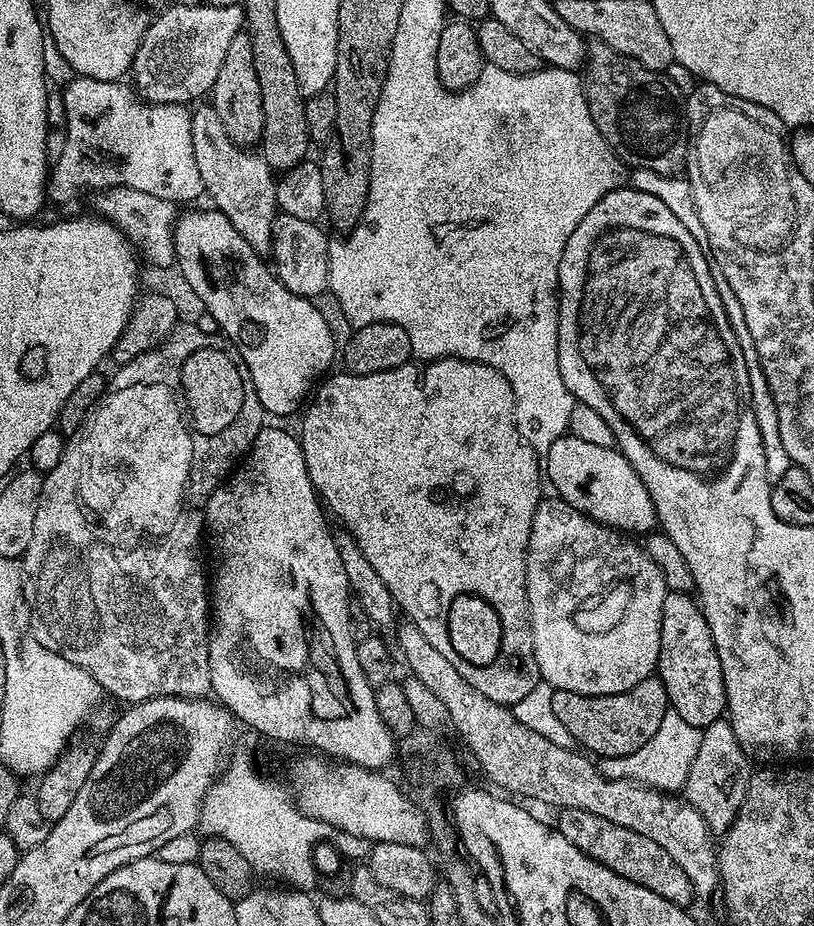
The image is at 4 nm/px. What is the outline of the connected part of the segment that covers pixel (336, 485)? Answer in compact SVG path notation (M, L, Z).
M455 358L409 362L374 374L340 370L337 376L331 376L315 389L311 397L312 405L303 409L304 421L300 424L300 432L298 431L302 454L306 458L306 470L323 507L331 515L333 512L345 524L341 525L348 535L358 542L366 558L370 558L370 564L374 566L374 570L378 570L378 578L386 582L386 590L390 590L399 611L408 615L405 617L415 624L418 630L422 630L422 634L426 634L426 642L430 642L444 655L452 663L454 670L458 670L458 674L462 674L462 678L466 678L466 682L470 682L470 686L478 690L478 694L486 694L490 702L509 706L522 702L522 698L526 698L526 694L530 694L530 690L534 690L534 686L541 683L532 645L532 615L528 609L526 566L530 526L542 499L542 460L518 430L516 399L514 390L510 390L510 382L506 382L503 374L490 366L479 364L476 360Z

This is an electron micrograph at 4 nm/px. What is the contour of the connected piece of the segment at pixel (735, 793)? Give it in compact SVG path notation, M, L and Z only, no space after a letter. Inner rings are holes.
M727 719L715 720L703 729L698 755L694 757L694 766L690 766L682 796L690 806L694 806L694 810L698 810L698 814L702 814L702 818L708 823L709 832L723 834L736 821L748 789L748 764L750 765L749 757L745 756L738 738L734 738L734 730Z

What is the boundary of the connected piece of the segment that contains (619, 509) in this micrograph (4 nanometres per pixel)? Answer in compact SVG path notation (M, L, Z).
M562 435L548 447L546 476L552 479L559 499L607 528L614 528L621 534L648 534L657 527L650 490L646 490L634 466L630 466L628 459L616 448L593 446L577 436Z

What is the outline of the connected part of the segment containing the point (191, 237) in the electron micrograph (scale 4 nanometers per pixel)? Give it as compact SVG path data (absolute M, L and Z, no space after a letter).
M207 207L196 208L185 216L183 213L177 219L174 234L175 263L180 264L180 272L184 275L185 282L192 287L193 294L204 303L203 311L212 315L219 331L223 334L225 332L236 343L251 391L252 388L256 391L255 399L263 406L265 413L288 416L296 407L301 407L300 399L313 391L317 381L329 371L327 368L331 366L332 359L335 356L337 359L338 344L336 348L332 328L311 299L292 293L280 281L276 272L268 264L268 268L264 265L265 257L253 250L250 242L246 242L246 238L238 234L238 230L234 230L226 214L222 214L215 207Z

